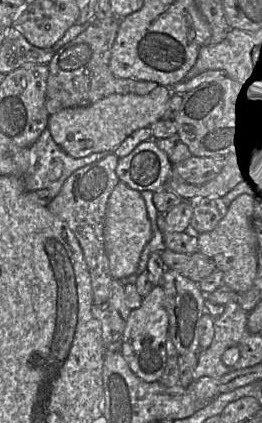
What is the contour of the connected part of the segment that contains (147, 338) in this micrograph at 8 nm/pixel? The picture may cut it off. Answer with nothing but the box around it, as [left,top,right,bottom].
[120,285,169,382]

